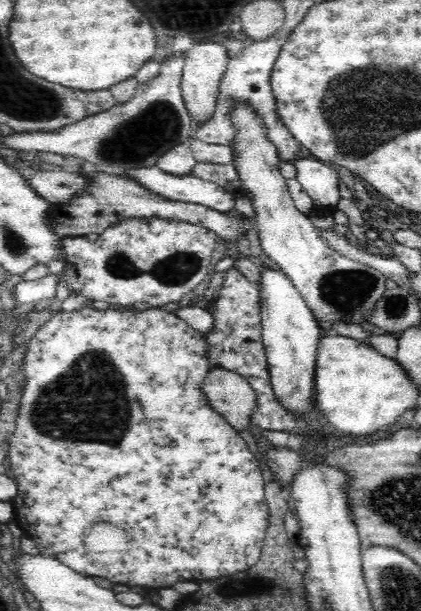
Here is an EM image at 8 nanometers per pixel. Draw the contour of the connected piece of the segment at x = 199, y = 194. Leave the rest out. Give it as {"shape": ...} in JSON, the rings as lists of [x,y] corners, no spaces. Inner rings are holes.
{"shape":[[[156,165],[150,168],[134,168],[122,173],[144,185],[151,192],[176,201],[204,204],[212,210],[224,213],[232,212],[235,206],[234,194],[218,184],[202,180],[192,174],[176,176],[160,170]]]}

